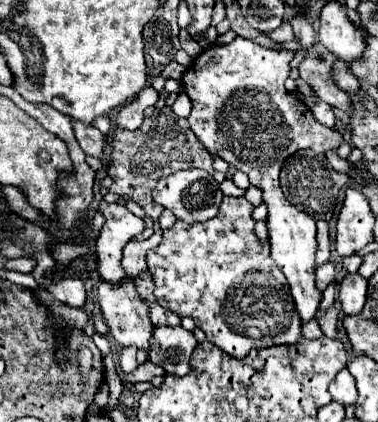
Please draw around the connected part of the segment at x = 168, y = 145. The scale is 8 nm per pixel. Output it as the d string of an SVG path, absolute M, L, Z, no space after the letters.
M170 107L156 109L152 117L146 117L144 125L136 131L126 131L116 127L112 131L110 147L112 147L112 153L108 163L108 175L114 181L110 187L110 193L136 201L150 219L158 219L160 213L164 211L162 206L152 201L152 195L150 195L160 175L170 175L178 169L188 169L188 167L198 167L208 173L214 173L210 153L202 147L202 143L198 143L198 139L194 139L194 133L190 131L188 121L174 115Z

